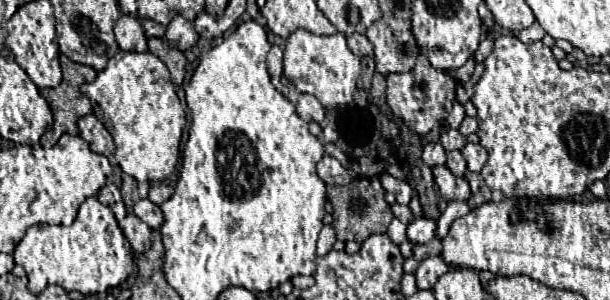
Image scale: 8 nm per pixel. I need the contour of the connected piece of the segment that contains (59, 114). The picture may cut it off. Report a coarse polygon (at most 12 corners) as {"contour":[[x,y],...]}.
{"contour":[[60,56],[62,84],[48,90],[54,114],[48,142],[78,134],[78,118],[92,114],[80,86],[97,71]]}

